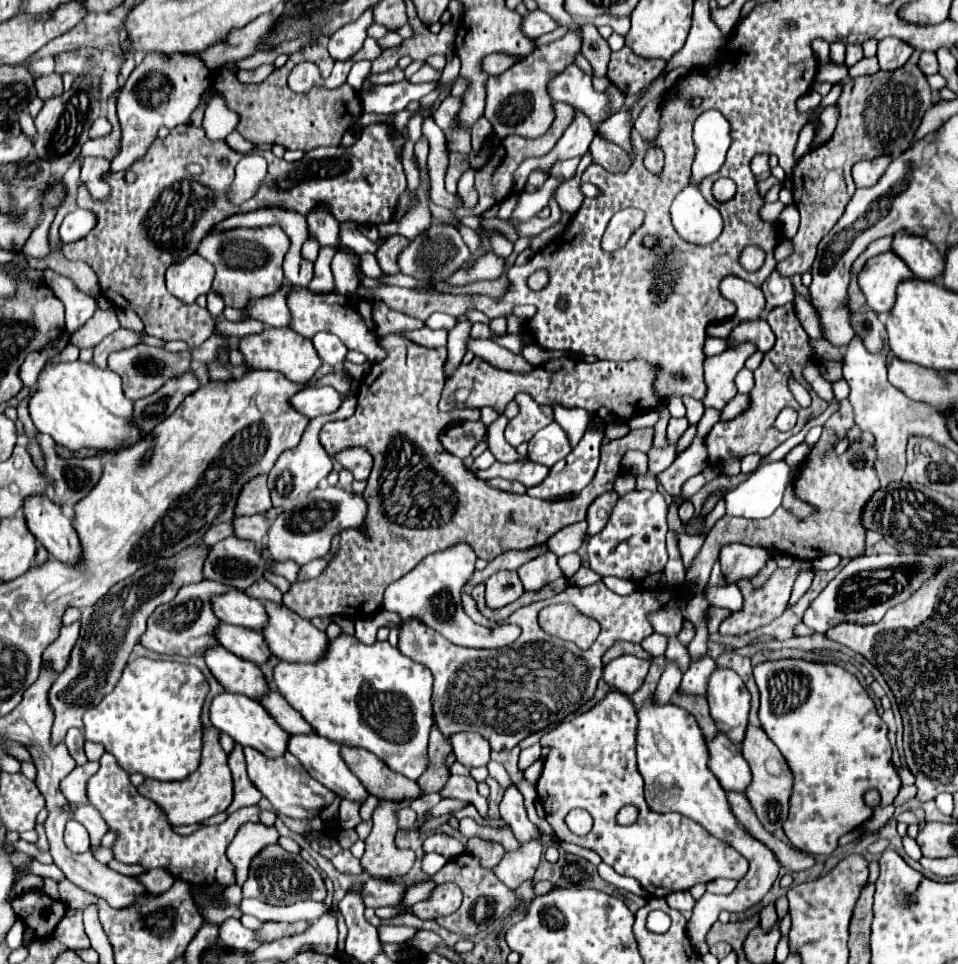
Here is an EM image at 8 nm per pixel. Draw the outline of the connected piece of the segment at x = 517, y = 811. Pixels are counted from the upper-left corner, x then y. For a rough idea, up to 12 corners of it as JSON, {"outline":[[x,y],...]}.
{"outline":[[510,783],[500,801],[500,817],[518,841],[540,837],[526,815],[524,797]]}

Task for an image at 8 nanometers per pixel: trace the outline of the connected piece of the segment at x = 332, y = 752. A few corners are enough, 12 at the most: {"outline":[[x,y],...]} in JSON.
{"outline":[[292,735],[288,751],[338,797],[366,803],[368,791],[342,761],[340,745]]}

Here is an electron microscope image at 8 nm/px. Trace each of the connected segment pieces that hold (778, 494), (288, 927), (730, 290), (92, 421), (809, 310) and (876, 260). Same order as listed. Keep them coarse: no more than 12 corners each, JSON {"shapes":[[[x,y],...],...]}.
{"shapes":[[[760,465],[726,493],[726,515],[770,517],[780,507],[790,467]],[[264,921],[262,945],[304,933],[310,921]],[[726,277],[720,293],[734,301],[740,323],[758,319],[762,289],[740,277]],[[92,363],[44,367],[40,433],[114,455],[148,439],[122,379]],[[797,292],[794,302],[809,337],[823,339],[818,313]],[[890,251],[868,259],[858,285],[868,307],[894,307],[896,289],[912,279]]]}

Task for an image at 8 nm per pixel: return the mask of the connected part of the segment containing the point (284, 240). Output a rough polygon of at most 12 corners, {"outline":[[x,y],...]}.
{"outline":[[282,227],[210,231],[226,307],[276,293],[290,247]]}

